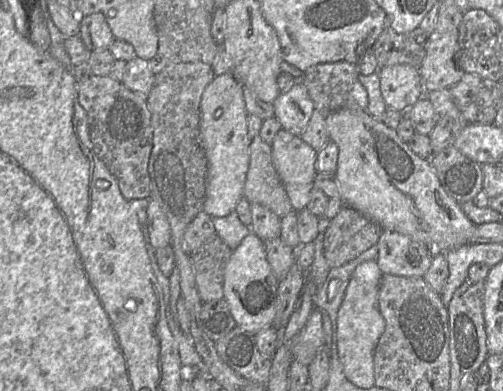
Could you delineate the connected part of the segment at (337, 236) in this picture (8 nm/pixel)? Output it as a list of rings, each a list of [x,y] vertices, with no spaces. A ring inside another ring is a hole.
[[[349,205],[330,219],[323,251],[330,268],[340,267],[378,243],[383,228]]]

